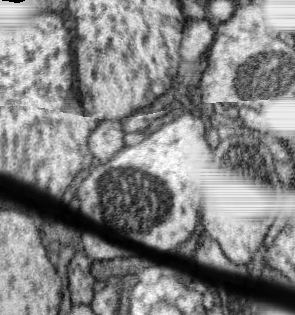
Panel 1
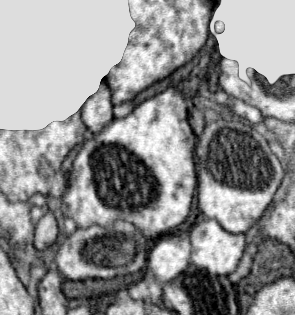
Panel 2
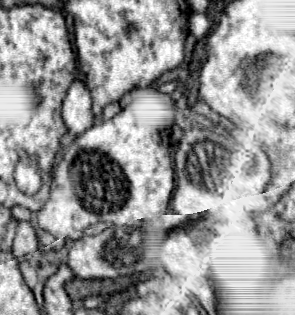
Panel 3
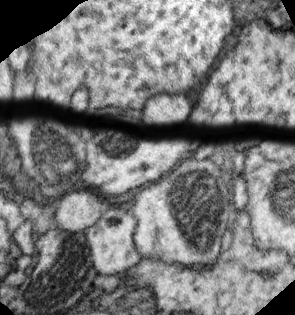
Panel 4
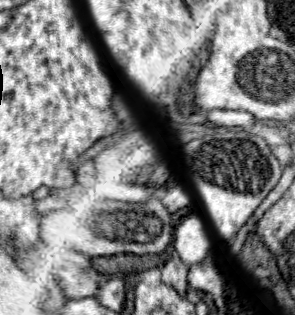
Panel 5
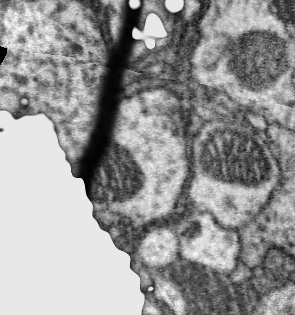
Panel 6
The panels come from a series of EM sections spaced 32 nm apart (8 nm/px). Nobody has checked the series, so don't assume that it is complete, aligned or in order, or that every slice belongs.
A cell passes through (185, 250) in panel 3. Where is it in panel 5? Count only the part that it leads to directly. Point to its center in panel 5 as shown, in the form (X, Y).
(195, 237)

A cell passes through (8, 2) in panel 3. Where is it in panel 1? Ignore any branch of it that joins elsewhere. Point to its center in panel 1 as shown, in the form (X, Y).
(33, 0)

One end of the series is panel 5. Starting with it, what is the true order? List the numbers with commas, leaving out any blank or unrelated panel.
5, 1, 2, 4, 6, 3

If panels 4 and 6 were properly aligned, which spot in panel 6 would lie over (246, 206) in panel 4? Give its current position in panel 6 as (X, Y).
(268, 119)

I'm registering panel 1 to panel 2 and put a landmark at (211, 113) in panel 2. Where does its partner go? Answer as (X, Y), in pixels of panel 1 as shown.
(225, 128)

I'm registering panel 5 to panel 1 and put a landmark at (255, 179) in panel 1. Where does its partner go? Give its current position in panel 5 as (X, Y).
(247, 159)

